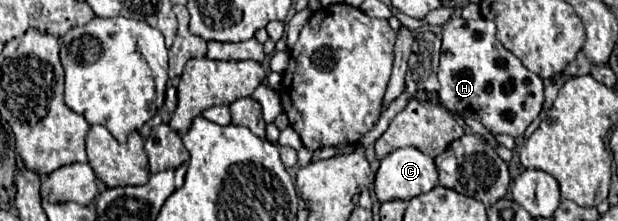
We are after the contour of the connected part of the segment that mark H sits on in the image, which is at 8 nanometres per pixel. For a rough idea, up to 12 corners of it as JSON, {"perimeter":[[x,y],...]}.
{"perimeter":[[491,20],[443,24],[447,110],[521,136],[543,80],[505,52]]}

